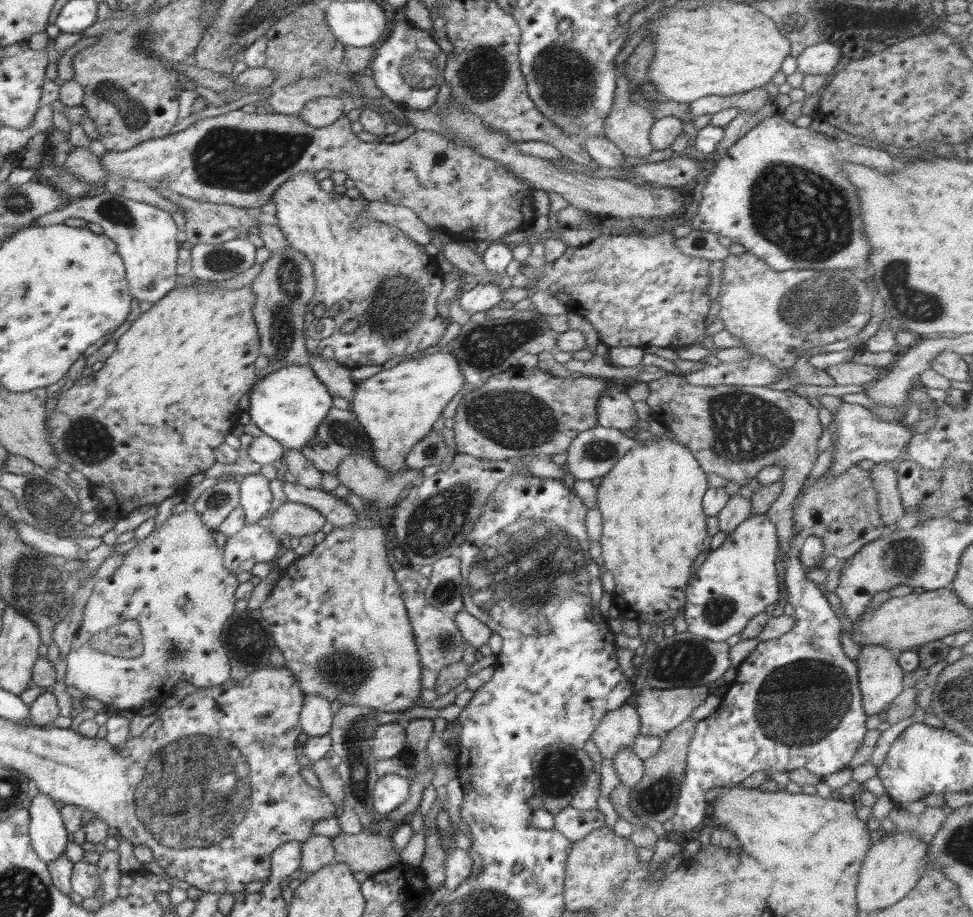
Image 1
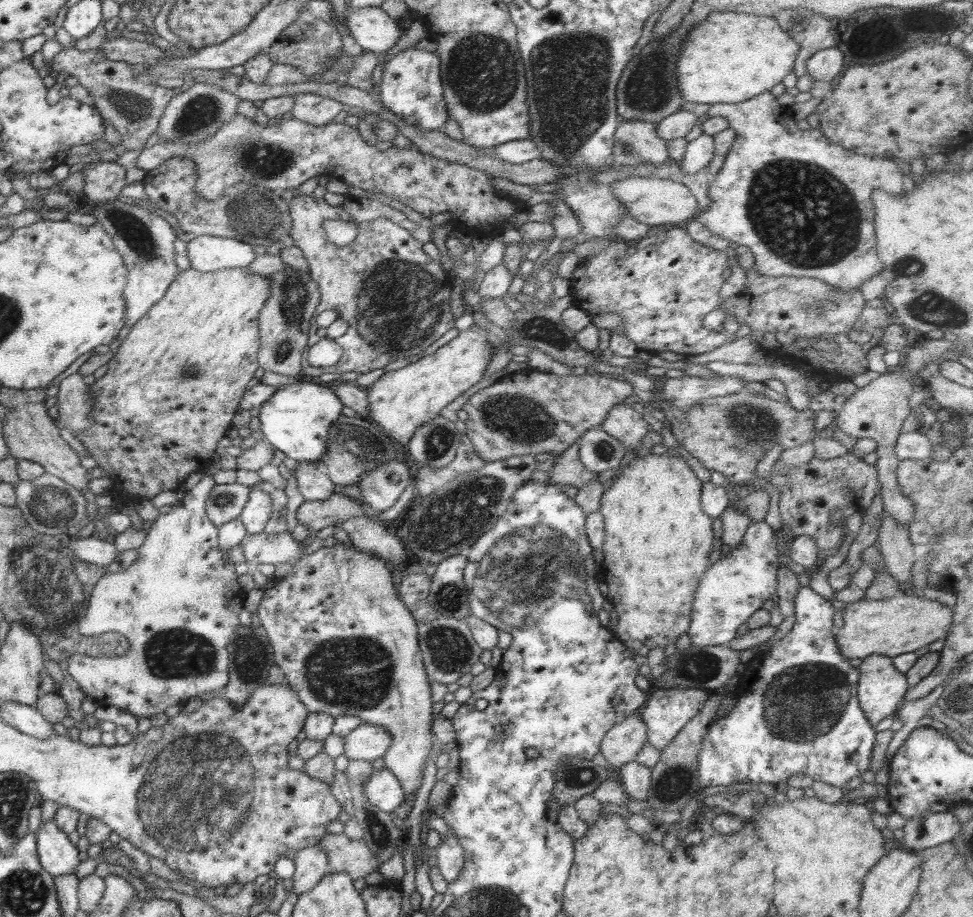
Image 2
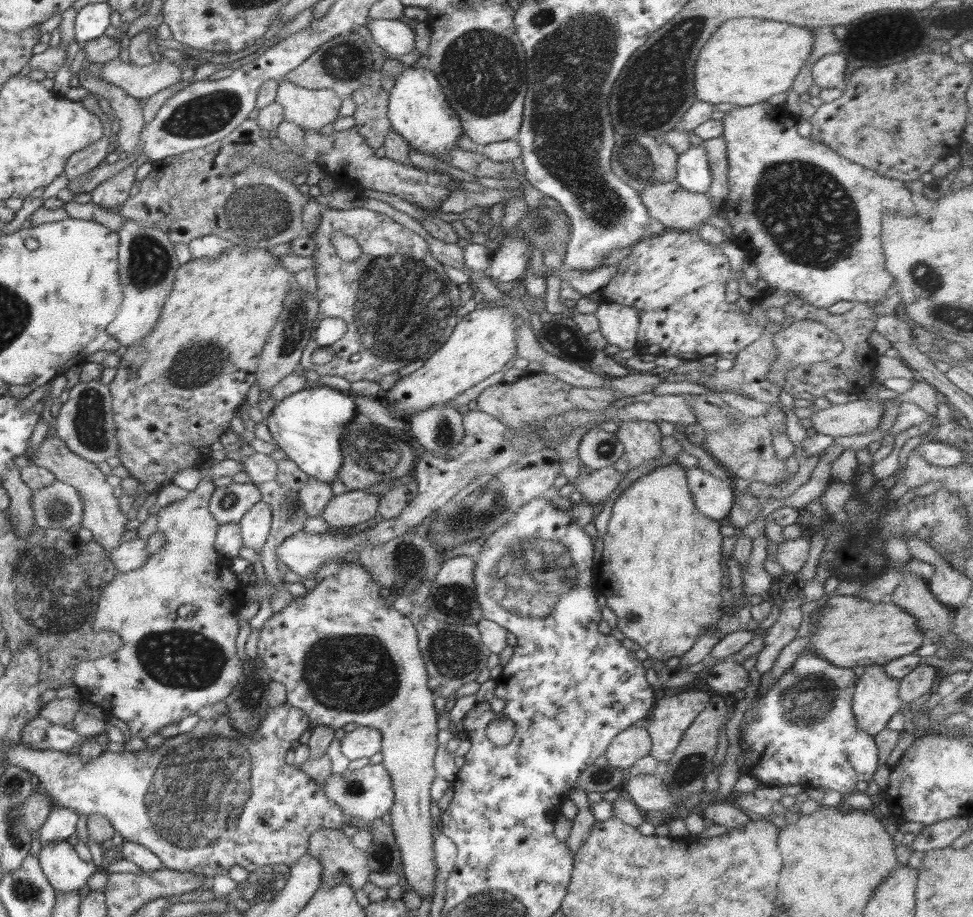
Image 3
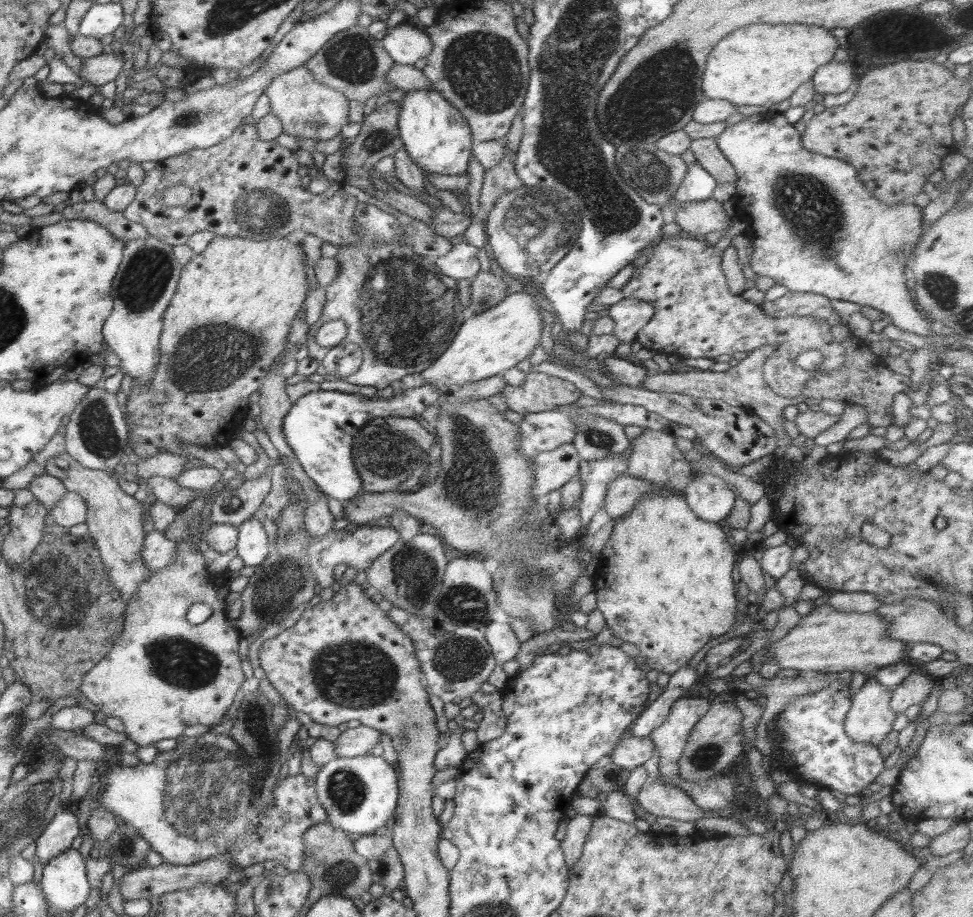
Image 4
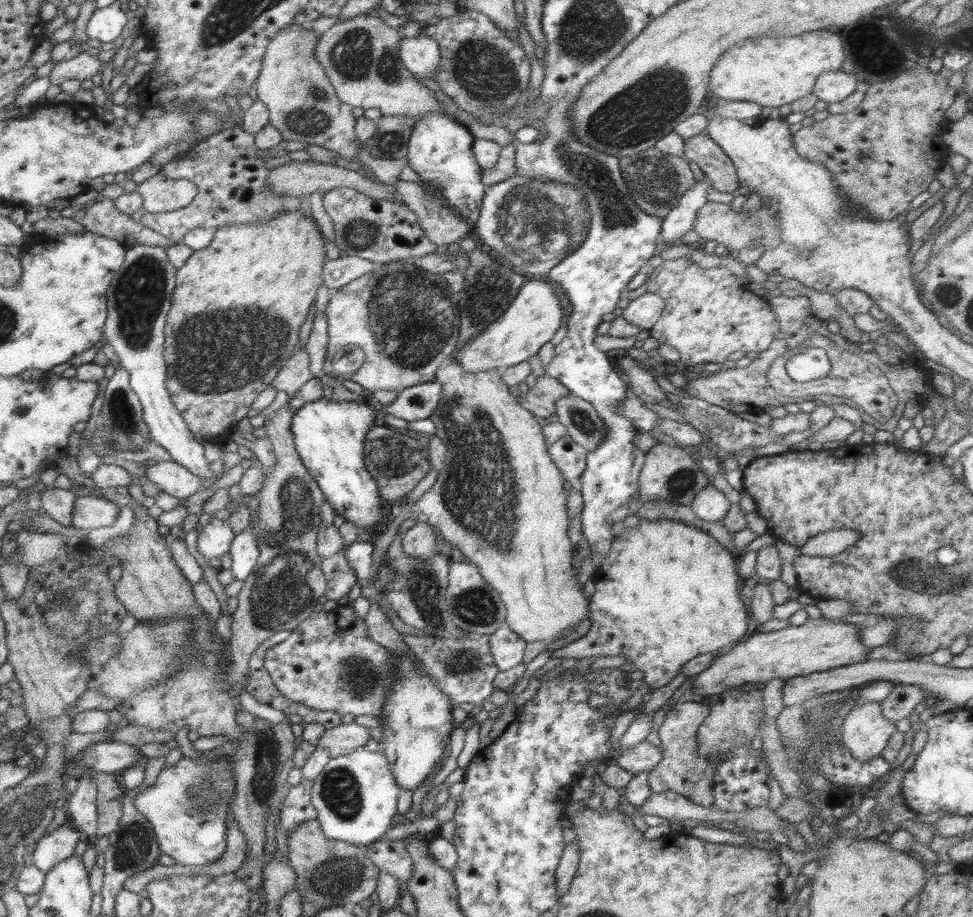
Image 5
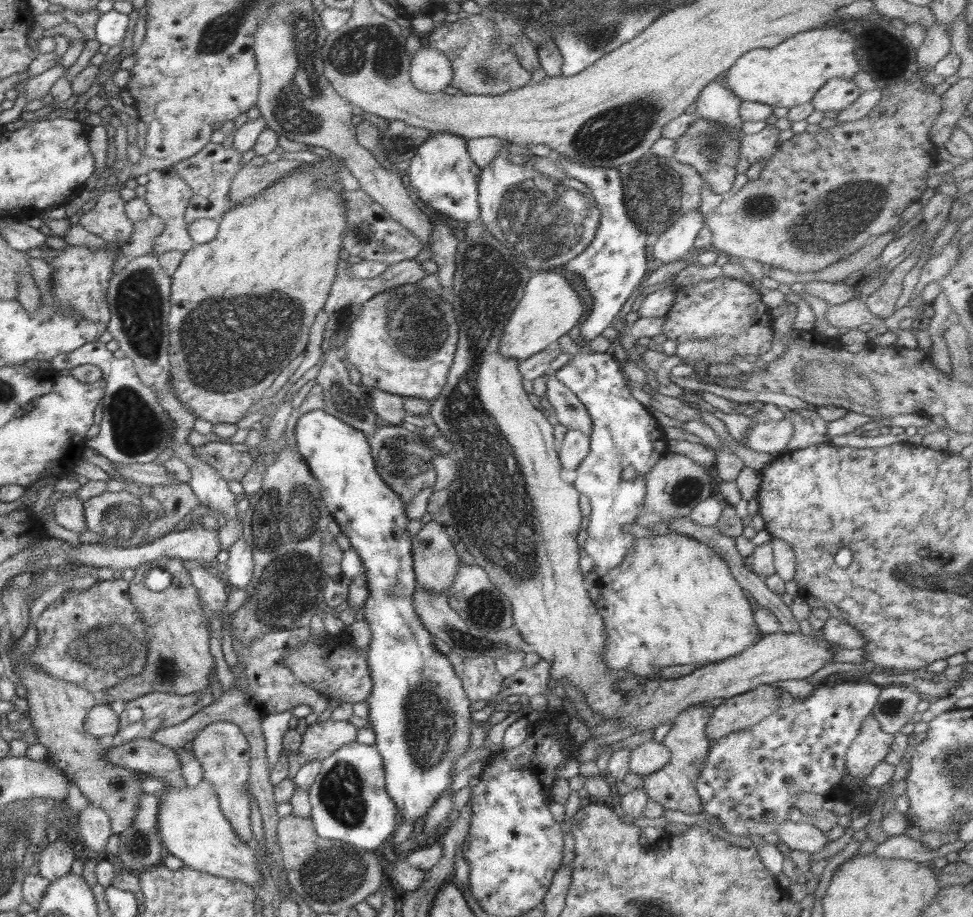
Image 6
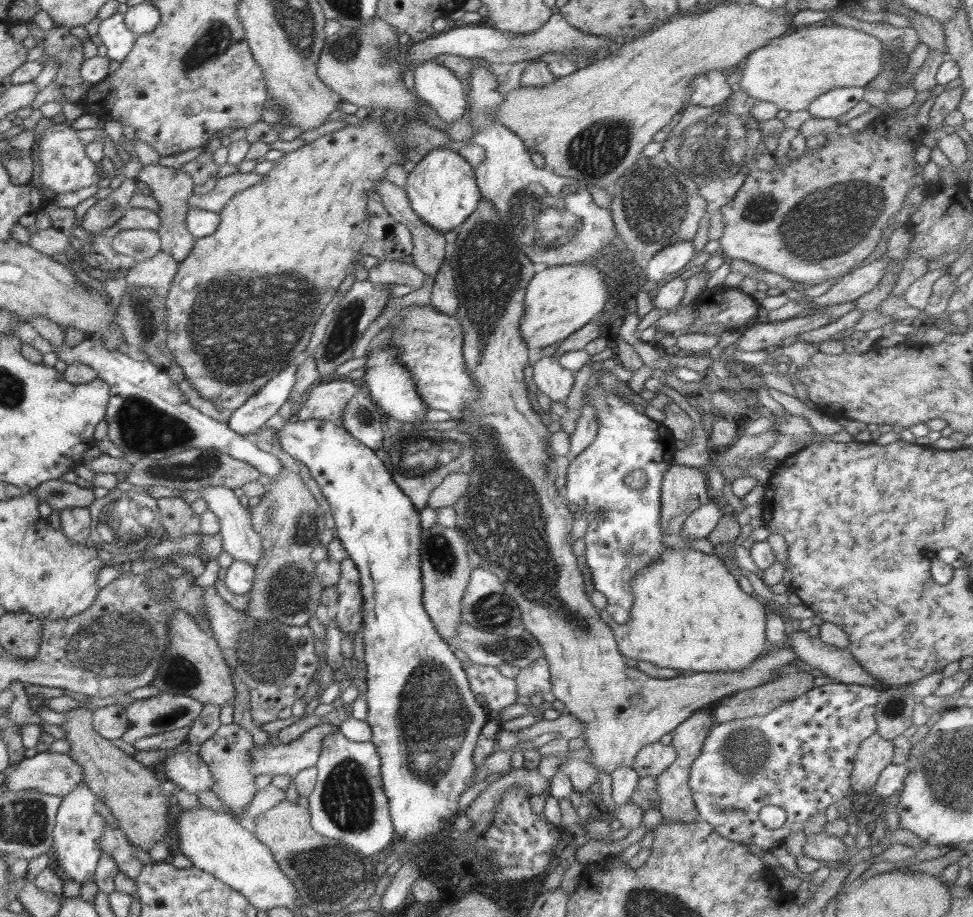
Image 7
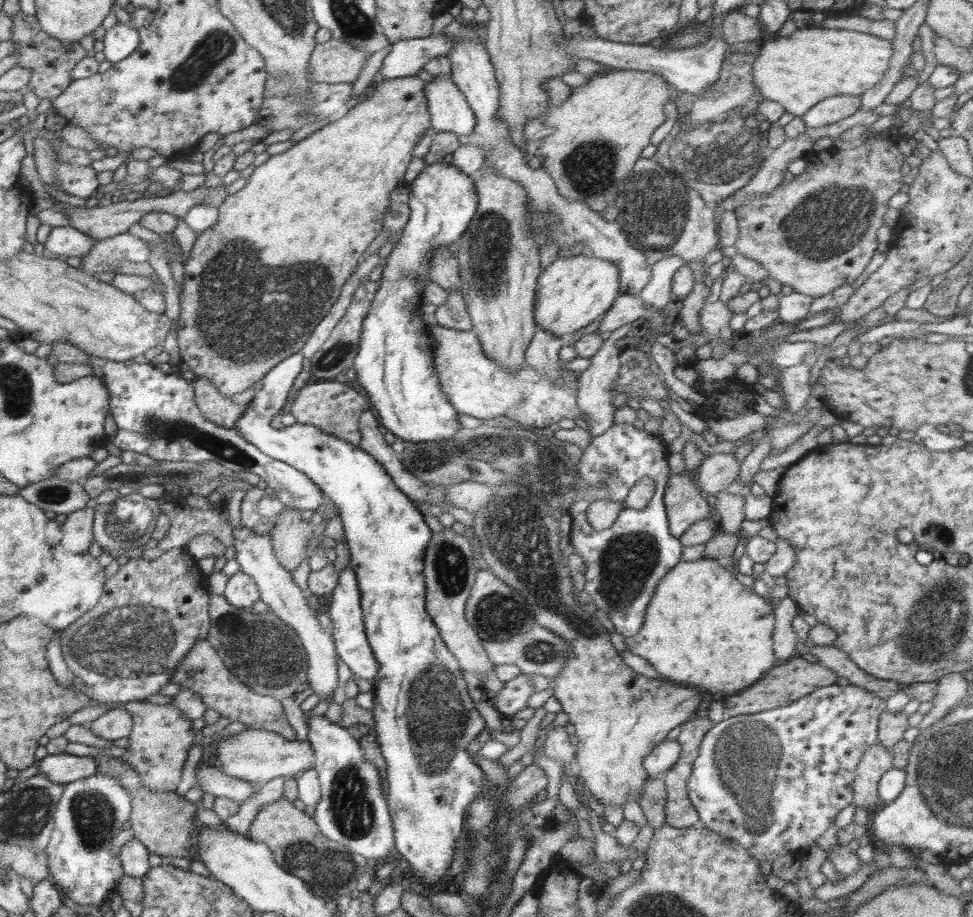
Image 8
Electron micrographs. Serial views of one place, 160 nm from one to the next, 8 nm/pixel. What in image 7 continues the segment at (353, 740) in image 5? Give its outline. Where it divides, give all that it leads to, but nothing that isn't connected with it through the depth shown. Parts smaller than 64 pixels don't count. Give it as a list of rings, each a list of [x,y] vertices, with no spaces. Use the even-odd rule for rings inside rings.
[[[320,723],[288,744],[277,740],[273,745],[269,742],[262,747],[253,745],[250,764],[254,778],[260,775],[286,775],[293,778],[298,772],[315,767],[320,757],[322,741],[337,731],[339,728],[336,725]]]

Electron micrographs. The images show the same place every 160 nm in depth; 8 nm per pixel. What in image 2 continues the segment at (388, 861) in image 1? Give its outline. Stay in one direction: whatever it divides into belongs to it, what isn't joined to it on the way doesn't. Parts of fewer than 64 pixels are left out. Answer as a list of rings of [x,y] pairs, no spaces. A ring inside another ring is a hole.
[[[327,833],[318,846],[326,851],[333,872],[347,872],[353,880],[378,871],[379,860],[363,840],[350,840],[344,834]]]

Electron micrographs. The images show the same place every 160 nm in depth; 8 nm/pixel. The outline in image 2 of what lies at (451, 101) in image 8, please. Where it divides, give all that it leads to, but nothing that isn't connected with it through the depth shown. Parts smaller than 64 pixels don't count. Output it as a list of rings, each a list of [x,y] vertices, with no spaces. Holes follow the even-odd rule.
[[[382,7],[347,8],[347,29],[363,50],[380,56],[391,49],[402,35],[397,19],[388,16]]]

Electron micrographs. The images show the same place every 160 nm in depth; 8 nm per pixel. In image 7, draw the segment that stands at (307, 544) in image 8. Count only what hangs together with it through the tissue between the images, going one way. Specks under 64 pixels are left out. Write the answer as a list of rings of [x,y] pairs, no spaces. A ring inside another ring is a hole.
[[[284,467],[282,472],[272,480],[265,479],[266,491],[260,502],[249,509],[252,528],[262,539],[262,558],[256,564],[254,586],[248,597],[248,610],[245,613],[259,620],[277,620],[290,625],[307,625],[308,620],[315,616],[320,606],[324,590],[323,584],[316,576],[316,566],[310,560],[314,547],[320,543],[321,533],[325,530],[324,511],[298,473]]]

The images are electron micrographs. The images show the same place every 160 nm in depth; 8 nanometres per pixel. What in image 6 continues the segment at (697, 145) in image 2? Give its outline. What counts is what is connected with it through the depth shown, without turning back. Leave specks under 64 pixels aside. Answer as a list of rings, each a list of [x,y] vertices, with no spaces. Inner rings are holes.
[[[699,209],[688,211],[672,223],[662,234],[652,240],[655,261],[658,265],[676,262],[698,252],[694,239],[700,228],[705,226]]]

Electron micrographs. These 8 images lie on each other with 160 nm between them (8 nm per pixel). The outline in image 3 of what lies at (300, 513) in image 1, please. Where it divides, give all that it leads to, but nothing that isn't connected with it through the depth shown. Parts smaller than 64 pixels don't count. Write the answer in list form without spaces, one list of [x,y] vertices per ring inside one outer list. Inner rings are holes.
[[[360,489],[345,490],[339,495],[332,495],[321,516],[329,526],[354,527],[374,518],[378,514],[378,507],[378,494],[369,494]]]

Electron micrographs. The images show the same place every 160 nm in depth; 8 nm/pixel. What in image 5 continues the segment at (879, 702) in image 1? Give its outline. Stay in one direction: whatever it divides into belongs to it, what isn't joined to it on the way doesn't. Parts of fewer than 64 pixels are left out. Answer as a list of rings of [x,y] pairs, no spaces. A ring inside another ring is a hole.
[[[865,702],[846,710],[840,728],[842,744],[858,762],[881,757],[891,734],[896,731],[895,724],[882,714],[879,702]]]

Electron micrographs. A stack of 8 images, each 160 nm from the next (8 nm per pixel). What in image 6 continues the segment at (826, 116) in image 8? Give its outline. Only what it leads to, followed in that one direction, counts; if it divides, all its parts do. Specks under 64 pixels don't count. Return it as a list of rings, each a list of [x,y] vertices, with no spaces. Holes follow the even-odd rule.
[[[830,78],[813,96],[811,103],[816,111],[826,112],[833,110],[838,112],[850,106],[859,96],[862,90],[850,79]]]

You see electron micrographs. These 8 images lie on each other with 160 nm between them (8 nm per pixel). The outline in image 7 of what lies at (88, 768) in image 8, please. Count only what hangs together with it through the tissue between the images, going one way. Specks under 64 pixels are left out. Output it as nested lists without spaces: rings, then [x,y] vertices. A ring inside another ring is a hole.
[[[44,751],[36,754],[34,758],[24,758],[18,764],[12,764],[4,770],[6,781],[4,786],[8,793],[18,793],[30,789],[38,790],[44,794],[57,795],[58,797],[66,797],[72,792],[84,778],[82,767],[76,763],[76,760],[68,757],[68,754],[49,753]]]

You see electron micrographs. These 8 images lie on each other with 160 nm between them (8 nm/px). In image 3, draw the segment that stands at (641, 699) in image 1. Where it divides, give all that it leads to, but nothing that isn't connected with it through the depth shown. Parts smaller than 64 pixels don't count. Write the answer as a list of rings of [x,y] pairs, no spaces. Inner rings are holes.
[[[688,690],[655,701],[652,710],[650,710],[651,717],[643,723],[651,738],[650,755],[652,758],[660,762],[670,762],[684,731],[694,722],[698,714],[706,708],[710,697],[708,693],[703,691]]]

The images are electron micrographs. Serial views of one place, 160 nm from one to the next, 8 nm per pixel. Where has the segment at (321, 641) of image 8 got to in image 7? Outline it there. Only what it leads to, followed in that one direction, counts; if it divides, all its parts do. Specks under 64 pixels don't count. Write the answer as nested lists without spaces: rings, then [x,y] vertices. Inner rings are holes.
[[[208,485],[200,489],[200,496],[207,502],[207,508],[210,509],[218,518],[221,526],[220,536],[223,538],[223,549],[238,562],[248,562],[252,568],[262,558],[262,539],[259,534],[254,532],[251,525],[249,509],[244,508],[240,499],[234,495],[232,489],[222,485]]]

